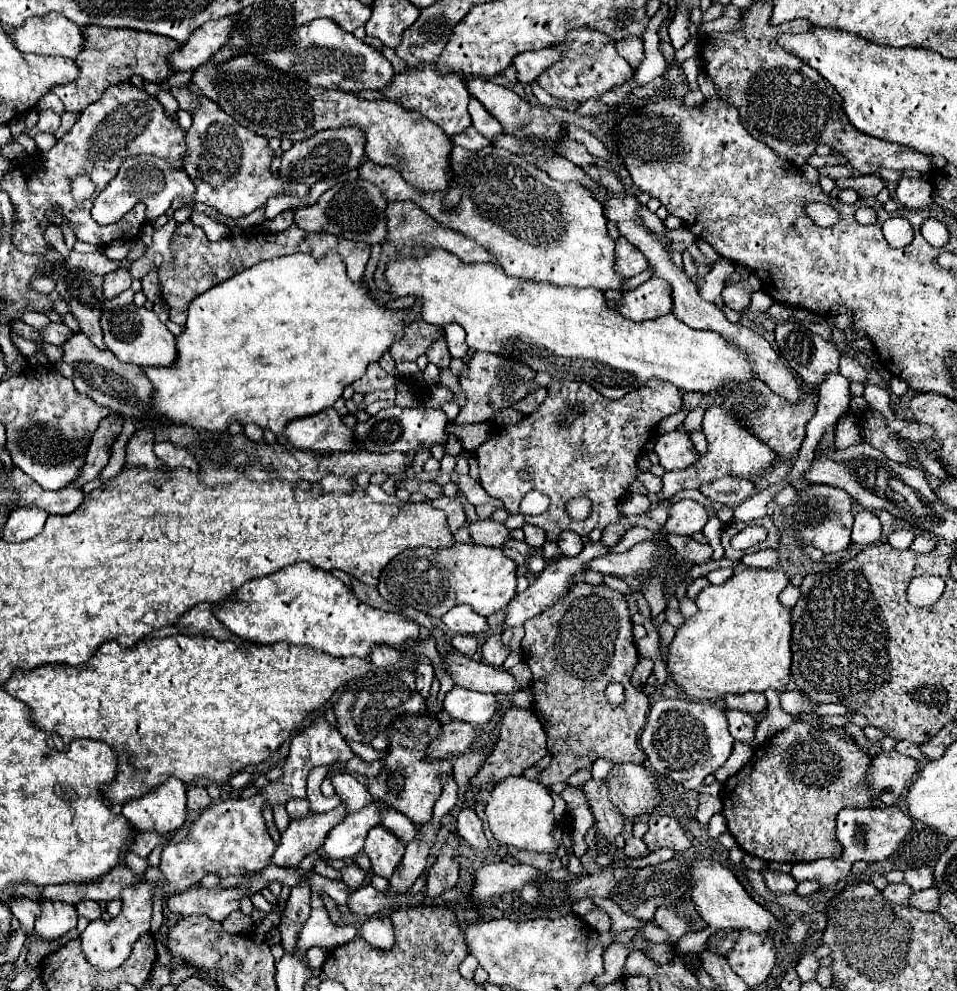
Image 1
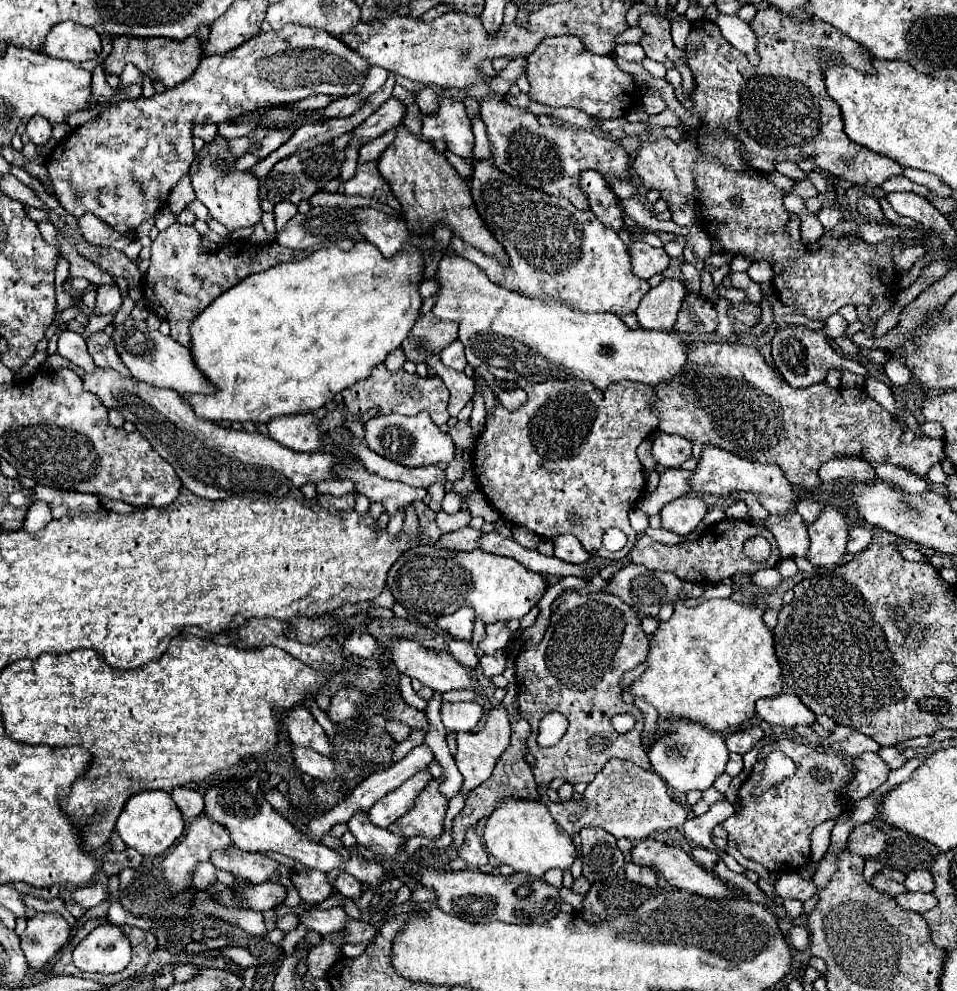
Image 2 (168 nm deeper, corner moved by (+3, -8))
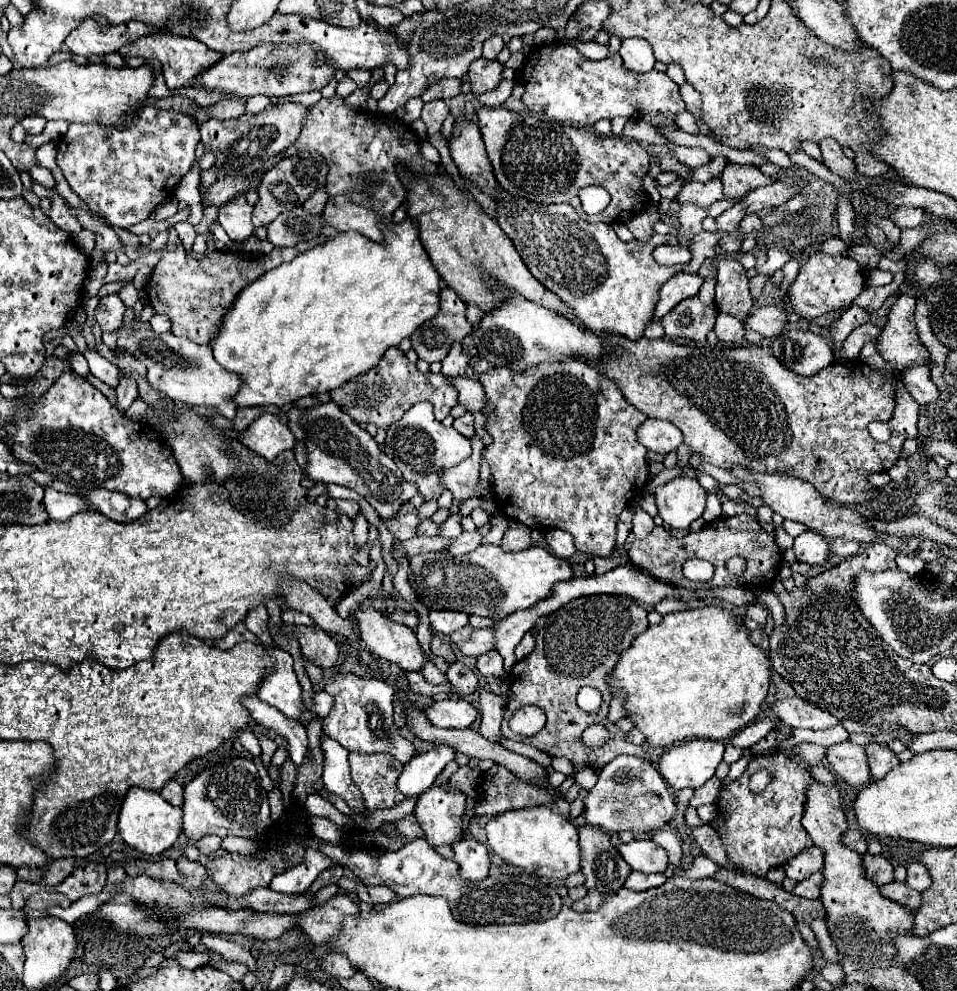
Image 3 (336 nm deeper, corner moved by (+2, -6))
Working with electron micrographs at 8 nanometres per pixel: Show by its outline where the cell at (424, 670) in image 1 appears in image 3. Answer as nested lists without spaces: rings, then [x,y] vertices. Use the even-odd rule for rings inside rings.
[[[407,673],[407,681],[411,691],[419,693],[419,695],[437,695],[437,693],[447,693],[451,689],[451,685],[431,685],[425,681],[425,677],[421,673]]]

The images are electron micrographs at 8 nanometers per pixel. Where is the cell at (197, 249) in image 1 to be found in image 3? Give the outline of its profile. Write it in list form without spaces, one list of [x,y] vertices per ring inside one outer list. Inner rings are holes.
[[[177,243],[175,247],[163,247],[161,259],[153,267],[151,279],[145,287],[147,299],[155,313],[167,315],[171,319],[171,331],[177,337],[185,337],[193,343],[209,343],[213,333],[217,333],[217,325],[223,313],[229,309],[237,293],[261,277],[265,271],[295,259],[297,255],[305,253],[311,243],[297,243],[295,247],[283,249],[275,247],[269,255],[247,255],[247,253],[223,253],[213,251],[205,259],[191,259],[183,245]]]

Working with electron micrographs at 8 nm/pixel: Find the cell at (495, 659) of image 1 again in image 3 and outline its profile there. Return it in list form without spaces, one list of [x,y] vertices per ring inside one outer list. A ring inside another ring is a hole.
[[[489,651],[481,657],[477,657],[477,669],[481,675],[495,675],[495,677],[501,677],[505,675],[505,669],[503,669],[503,657],[497,653],[497,651]]]

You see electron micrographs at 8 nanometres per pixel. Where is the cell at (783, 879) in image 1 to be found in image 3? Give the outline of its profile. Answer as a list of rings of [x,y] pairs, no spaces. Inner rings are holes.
[[[817,871],[811,877],[807,877],[805,881],[797,883],[795,889],[793,889],[793,895],[805,897],[805,899],[817,899],[819,889],[821,889],[821,881],[823,881],[823,875],[821,875],[821,871]]]

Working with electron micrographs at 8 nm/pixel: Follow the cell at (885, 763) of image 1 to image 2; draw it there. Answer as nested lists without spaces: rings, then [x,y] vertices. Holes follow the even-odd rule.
[[[862,753],[854,759],[854,777],[848,785],[848,797],[858,801],[868,797],[874,789],[878,789],[888,779],[888,765],[876,753]]]

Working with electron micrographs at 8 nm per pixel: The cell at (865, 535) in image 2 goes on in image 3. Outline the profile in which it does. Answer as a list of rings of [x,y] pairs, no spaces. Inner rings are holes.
[[[845,537],[835,539],[833,545],[831,545],[831,551],[833,551],[835,555],[841,555],[841,557],[853,557],[853,555],[859,553],[859,549],[861,549],[861,545],[859,545],[857,541],[845,539]]]

